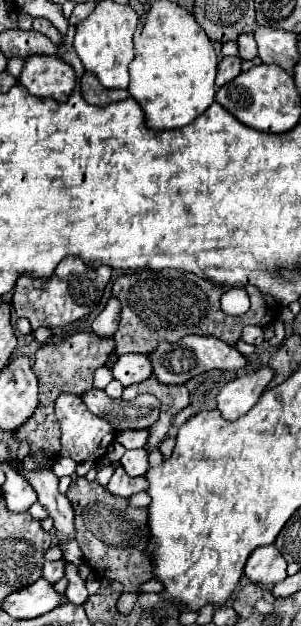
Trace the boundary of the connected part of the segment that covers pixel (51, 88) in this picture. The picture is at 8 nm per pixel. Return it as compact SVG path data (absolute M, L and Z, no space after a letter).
M29 56L19 82L35 96L65 102L75 90L75 70L59 56Z

